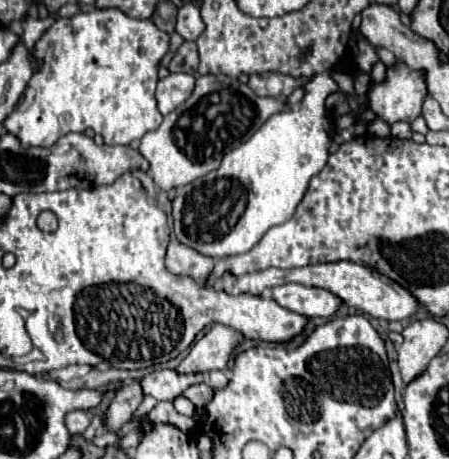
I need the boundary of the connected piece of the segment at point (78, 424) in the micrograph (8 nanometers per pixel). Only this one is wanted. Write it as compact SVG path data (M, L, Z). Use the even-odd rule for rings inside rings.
M69 412L67 424L69 424L71 434L83 434L87 430L87 426L91 424L91 418L87 412Z

